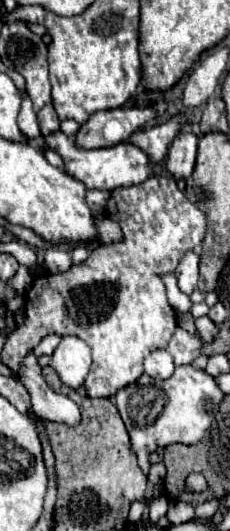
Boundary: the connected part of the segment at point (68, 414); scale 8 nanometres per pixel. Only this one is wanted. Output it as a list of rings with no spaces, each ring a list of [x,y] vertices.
[[[28,352],[26,358],[20,364],[20,380],[26,386],[36,416],[42,416],[52,422],[64,422],[64,424],[80,424],[80,408],[62,394],[56,394],[50,390],[50,386],[44,382],[42,368],[36,362],[34,352]]]

